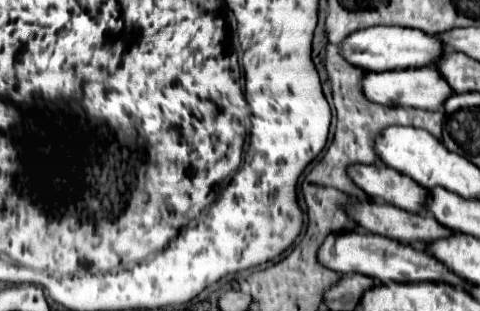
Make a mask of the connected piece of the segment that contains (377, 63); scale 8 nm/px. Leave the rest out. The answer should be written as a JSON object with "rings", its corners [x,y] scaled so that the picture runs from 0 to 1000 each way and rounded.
{"rings":[[[767,87],[738,100],[708,138],[708,170],[717,196],[746,222],[763,228],[821,228],[821,222],[850,222],[850,215],[879,215],[900,209],[904,183],[913,183],[913,164],[921,158],[917,125],[904,113],[888,113],[871,93],[850,87]]]}

